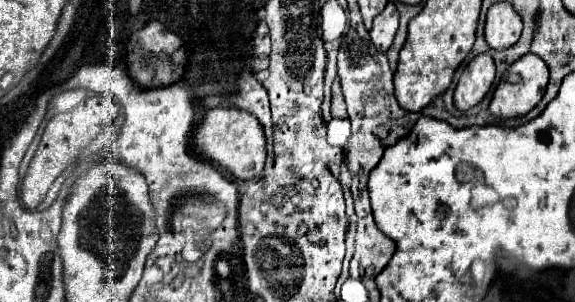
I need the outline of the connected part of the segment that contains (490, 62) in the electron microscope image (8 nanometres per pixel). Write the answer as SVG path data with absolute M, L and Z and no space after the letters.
M486 53L476 55L466 69L460 75L460 81L456 85L454 91L454 101L456 107L460 111L468 111L470 107L478 105L484 95L488 93L488 89L492 87L496 77L496 67L494 67L494 59Z

